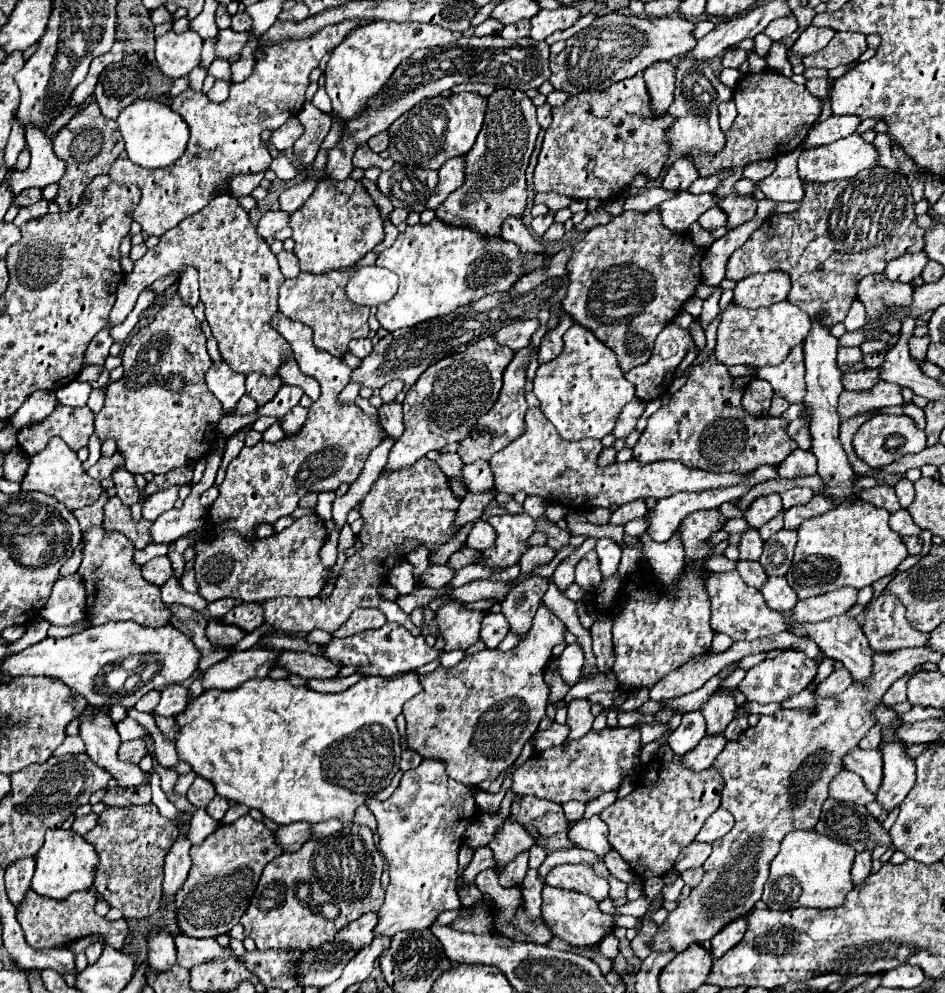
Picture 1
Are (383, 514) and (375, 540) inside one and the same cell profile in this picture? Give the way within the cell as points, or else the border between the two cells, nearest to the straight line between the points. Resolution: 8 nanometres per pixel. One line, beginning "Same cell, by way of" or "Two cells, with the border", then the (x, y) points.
Same cell, by way of (377, 523)

